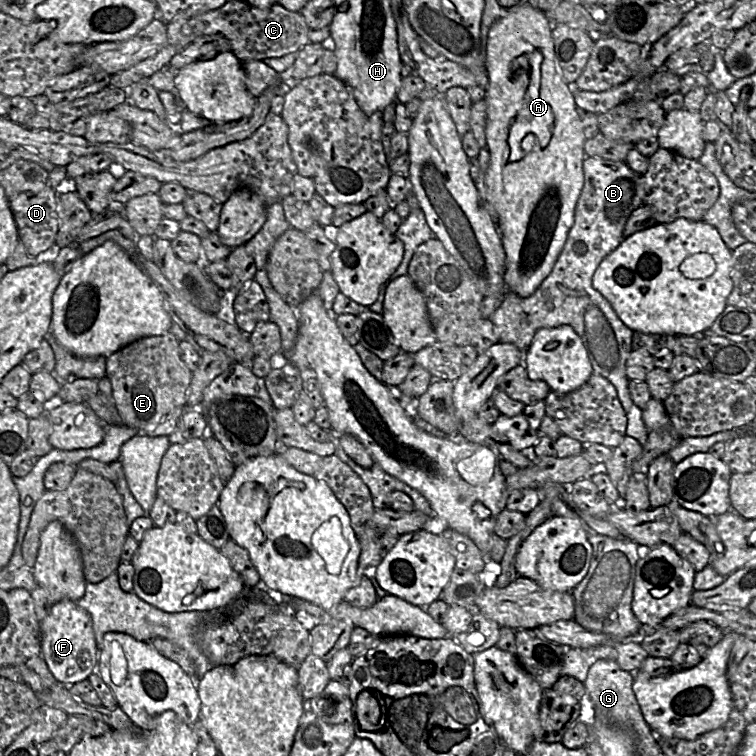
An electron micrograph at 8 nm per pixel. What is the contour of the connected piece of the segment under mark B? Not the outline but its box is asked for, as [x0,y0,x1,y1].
[488,156,649,446]

